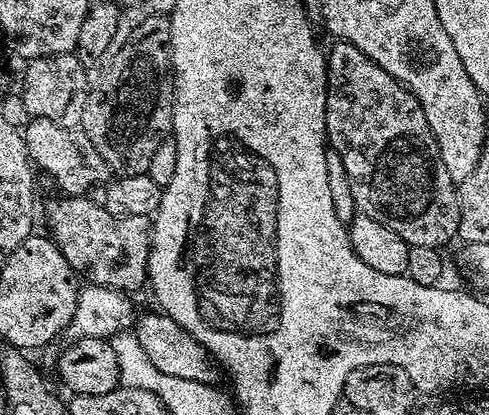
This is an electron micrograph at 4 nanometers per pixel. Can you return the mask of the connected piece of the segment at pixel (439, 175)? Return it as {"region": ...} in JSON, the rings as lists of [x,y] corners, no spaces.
{"region":[[[340,39],[332,42],[333,50],[330,48],[327,53],[327,64],[329,66],[329,99],[325,113],[325,125],[327,130],[327,141],[331,146],[332,152],[341,156],[341,165],[345,168],[345,173],[349,176],[349,185],[353,188],[353,199],[357,203],[358,210],[362,214],[370,216],[371,219],[378,220],[379,223],[385,224],[395,231],[396,235],[402,237],[406,243],[412,247],[445,247],[452,237],[458,236],[457,228],[461,222],[461,199],[459,196],[458,182],[451,179],[451,175],[447,175],[447,167],[443,167],[443,159],[439,151],[439,143],[435,139],[435,135],[431,131],[431,123],[427,123],[427,115],[423,111],[423,107],[419,103],[419,99],[410,90],[405,88],[401,82],[396,81],[387,71],[383,71],[383,67],[379,67],[368,57],[363,55],[363,51],[359,51],[359,47],[355,47],[349,41]]]}

